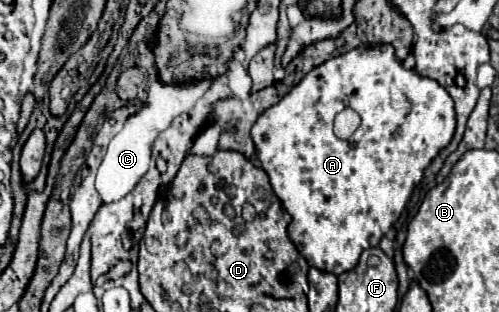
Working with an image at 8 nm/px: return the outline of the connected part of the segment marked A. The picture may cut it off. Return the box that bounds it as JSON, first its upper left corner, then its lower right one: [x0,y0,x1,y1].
[251,44,455,276]

